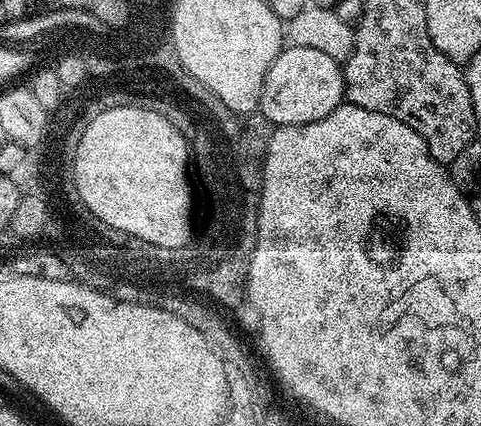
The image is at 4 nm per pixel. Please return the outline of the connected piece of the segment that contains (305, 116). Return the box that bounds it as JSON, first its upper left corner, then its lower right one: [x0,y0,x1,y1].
[258,45,344,127]

